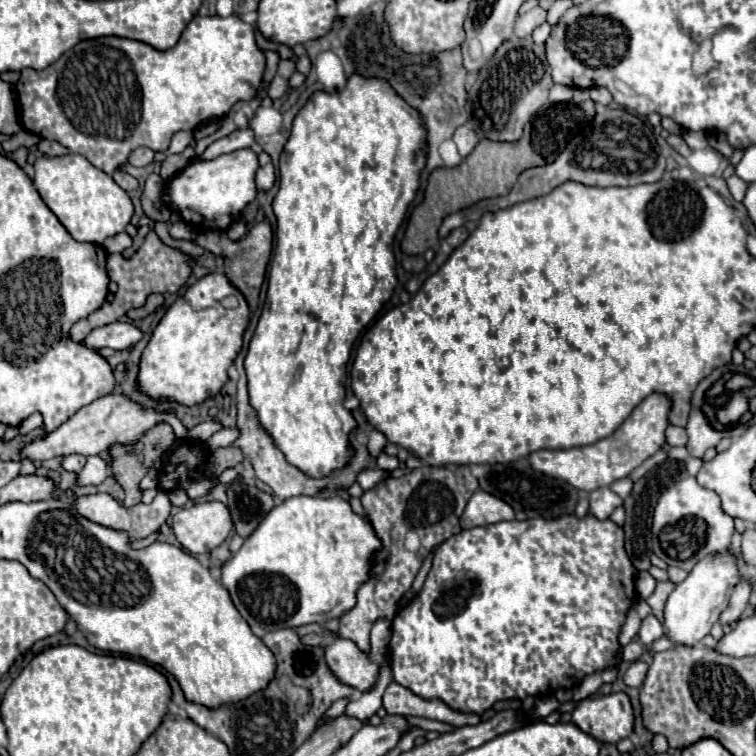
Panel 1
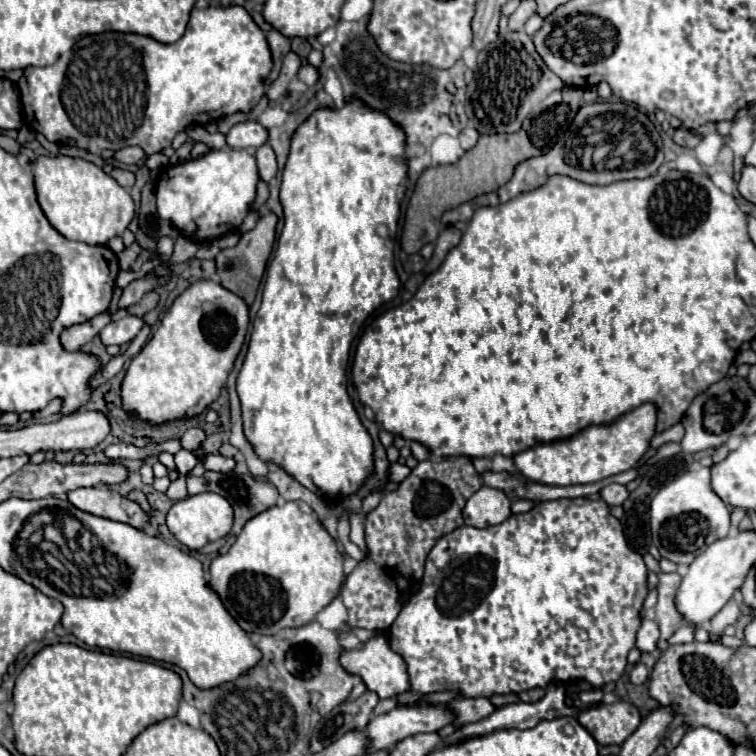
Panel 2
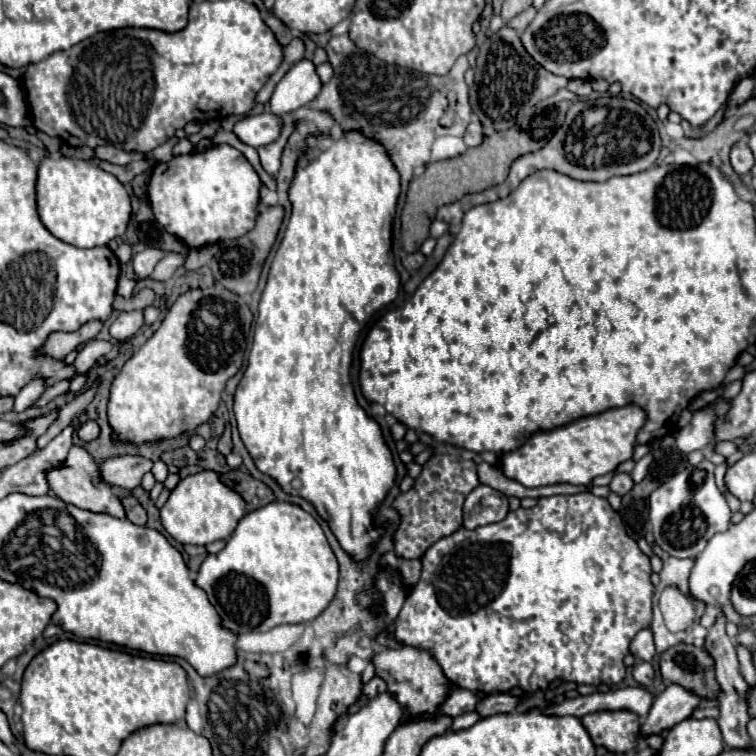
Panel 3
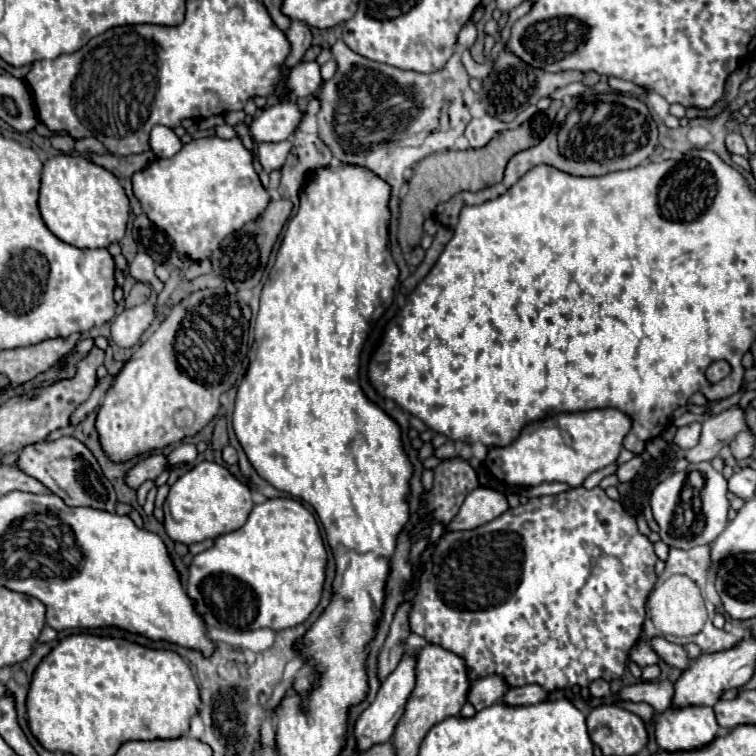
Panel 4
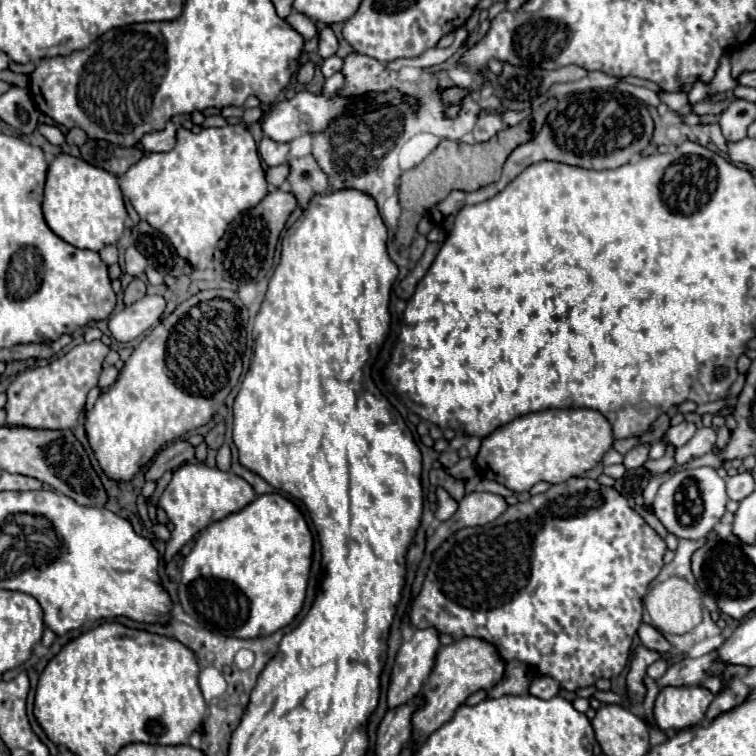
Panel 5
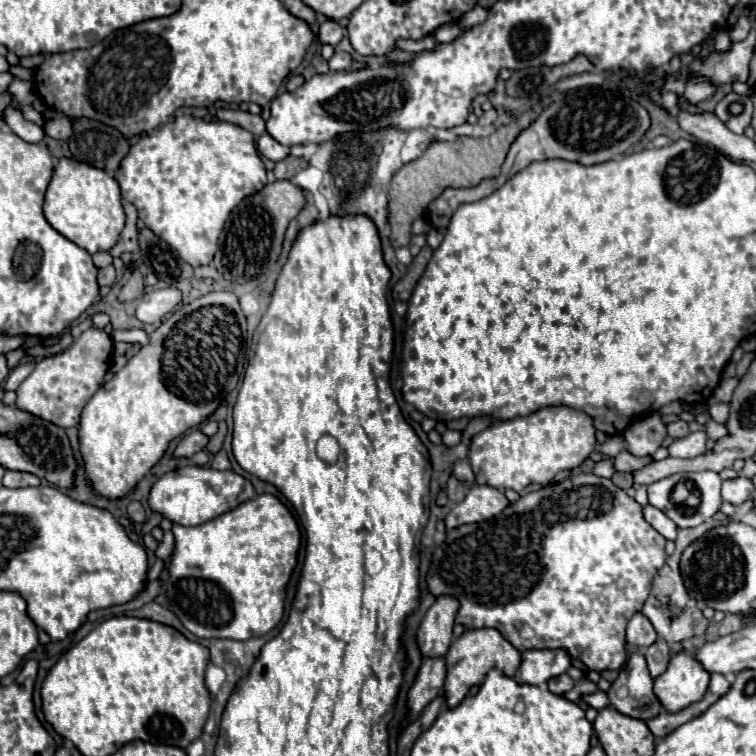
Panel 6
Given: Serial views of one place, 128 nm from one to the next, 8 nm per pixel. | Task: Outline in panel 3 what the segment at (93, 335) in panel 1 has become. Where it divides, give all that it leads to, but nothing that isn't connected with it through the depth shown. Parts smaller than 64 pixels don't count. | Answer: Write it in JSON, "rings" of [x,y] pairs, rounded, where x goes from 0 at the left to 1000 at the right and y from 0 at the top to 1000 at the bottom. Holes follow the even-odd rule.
{"rings":[[[175,410],[175,413],[161,413],[153,418],[153,423],[146,431],[146,442],[153,450],[169,450],[175,447],[190,429],[190,415],[188,410]]]}

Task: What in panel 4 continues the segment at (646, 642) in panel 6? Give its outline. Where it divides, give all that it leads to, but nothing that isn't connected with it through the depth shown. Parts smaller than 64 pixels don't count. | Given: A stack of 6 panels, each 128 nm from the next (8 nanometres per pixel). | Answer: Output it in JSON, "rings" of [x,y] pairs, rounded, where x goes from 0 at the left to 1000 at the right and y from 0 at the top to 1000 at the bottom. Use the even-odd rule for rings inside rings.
{"rings":[[[868,841],[868,844],[860,844],[860,854],[868,860],[868,865],[881,876],[881,878],[886,878],[886,881],[892,881],[892,884],[899,884],[899,886],[907,886],[910,884],[910,868],[907,868],[907,860],[902,857],[902,854],[897,854],[897,852],[889,852],[889,849],[884,849],[881,844],[873,844],[873,841]]]}

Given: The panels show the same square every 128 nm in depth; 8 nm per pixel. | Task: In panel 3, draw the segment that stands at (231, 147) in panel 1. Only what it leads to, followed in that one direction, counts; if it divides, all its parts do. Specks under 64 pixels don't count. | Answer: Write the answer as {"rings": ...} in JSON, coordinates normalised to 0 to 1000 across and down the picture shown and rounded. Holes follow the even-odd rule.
{"rings":[[[347,148],[341,153],[325,153],[310,167],[310,177],[320,188],[336,196],[362,188],[370,180],[370,175],[373,175],[373,156],[360,148]]]}

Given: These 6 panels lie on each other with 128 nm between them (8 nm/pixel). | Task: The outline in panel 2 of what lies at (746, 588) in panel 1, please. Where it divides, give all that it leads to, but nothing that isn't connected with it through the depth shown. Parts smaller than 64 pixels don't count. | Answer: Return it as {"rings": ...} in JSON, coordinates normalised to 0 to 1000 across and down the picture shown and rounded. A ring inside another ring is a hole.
{"rings":[[[966,794],[942,820],[939,820],[939,847],[950,847],[955,839],[958,839],[958,831],[963,825],[971,825],[979,815],[979,804],[976,804],[976,796],[974,794]]]}

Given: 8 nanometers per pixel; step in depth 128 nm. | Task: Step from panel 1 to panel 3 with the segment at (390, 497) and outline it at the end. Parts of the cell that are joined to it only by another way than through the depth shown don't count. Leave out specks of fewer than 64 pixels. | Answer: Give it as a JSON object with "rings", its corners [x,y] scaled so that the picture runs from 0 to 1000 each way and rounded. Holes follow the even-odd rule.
{"rings":[[[595,601],[571,603],[561,614],[558,627],[550,632],[545,648],[529,653],[521,661],[521,672],[532,683],[529,696],[521,706],[524,733],[532,738],[556,738],[577,714],[603,704],[611,696],[611,667],[619,651],[624,651],[632,640],[635,638],[630,627],[630,614],[624,608]]]}

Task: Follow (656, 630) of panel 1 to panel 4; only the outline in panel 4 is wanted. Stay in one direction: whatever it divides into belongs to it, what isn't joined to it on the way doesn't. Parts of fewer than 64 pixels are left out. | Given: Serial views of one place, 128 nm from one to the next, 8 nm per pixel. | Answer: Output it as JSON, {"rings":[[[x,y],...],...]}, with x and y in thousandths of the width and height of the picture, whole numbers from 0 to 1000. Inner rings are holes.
{"rings":[[[844,849],[844,852],[833,860],[833,873],[841,876],[847,884],[860,881],[860,878],[870,878],[870,876],[873,876],[870,865],[860,857],[857,849]]]}

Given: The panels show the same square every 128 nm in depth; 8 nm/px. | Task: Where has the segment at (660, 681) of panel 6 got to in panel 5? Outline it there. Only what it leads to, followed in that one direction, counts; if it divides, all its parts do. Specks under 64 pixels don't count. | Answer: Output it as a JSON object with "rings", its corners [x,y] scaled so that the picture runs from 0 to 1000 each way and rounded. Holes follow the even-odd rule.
{"rings":[[[878,907],[868,921],[865,950],[873,966],[902,966],[929,955],[944,918],[931,907]]]}

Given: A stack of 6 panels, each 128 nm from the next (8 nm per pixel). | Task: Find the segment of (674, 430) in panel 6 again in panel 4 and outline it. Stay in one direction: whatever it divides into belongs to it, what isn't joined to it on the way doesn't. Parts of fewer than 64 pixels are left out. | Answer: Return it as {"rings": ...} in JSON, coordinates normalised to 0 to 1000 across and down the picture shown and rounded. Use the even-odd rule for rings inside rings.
{"rings":[[[915,558],[915,561],[910,561],[910,563],[902,563],[902,566],[897,566],[897,571],[894,571],[894,577],[892,577],[892,585],[899,590],[899,593],[905,593],[905,595],[910,595],[910,593],[918,593],[921,587],[923,587],[923,579],[926,579],[926,558]]]}

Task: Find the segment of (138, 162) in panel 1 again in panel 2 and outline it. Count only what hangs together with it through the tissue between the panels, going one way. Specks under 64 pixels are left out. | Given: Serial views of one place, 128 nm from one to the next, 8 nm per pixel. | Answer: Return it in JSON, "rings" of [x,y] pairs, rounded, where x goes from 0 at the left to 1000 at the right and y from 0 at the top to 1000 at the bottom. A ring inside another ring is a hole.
{"rings":[[[169,193],[169,196],[159,196],[159,198],[153,198],[151,201],[151,206],[148,206],[148,212],[151,214],[159,214],[159,217],[180,217],[180,214],[185,214],[190,209],[190,198],[188,196],[183,196],[183,193]]]}

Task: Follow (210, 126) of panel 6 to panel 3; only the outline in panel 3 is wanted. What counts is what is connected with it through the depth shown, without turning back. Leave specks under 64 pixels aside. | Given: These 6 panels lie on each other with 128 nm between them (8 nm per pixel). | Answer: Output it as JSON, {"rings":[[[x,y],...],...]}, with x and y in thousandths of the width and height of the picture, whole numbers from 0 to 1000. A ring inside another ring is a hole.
{"rings":[[[288,190],[262,204],[230,206],[225,214],[206,217],[196,241],[196,267],[206,294],[214,296],[220,307],[233,312],[249,328],[267,328],[275,323],[317,315],[323,307],[336,302],[344,270],[344,235],[320,201],[302,190]]]}

